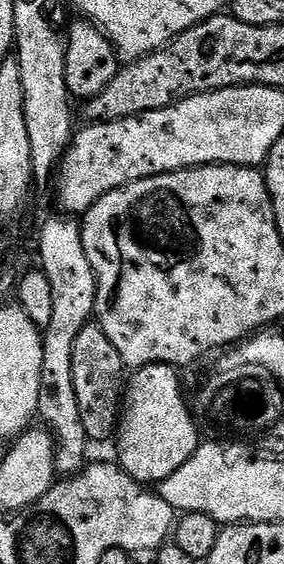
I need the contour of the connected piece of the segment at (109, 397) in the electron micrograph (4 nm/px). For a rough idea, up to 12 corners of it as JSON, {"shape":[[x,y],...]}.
{"shape":[[96,324],[72,347],[72,385],[91,443],[118,429],[120,352]]}

